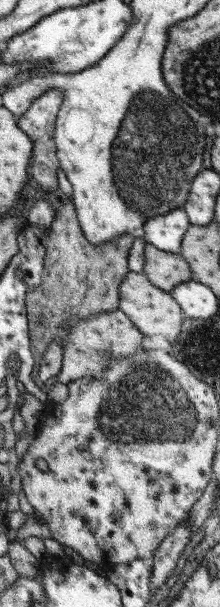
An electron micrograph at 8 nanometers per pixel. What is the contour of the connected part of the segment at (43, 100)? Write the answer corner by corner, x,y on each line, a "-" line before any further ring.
52,88
36,98
33,105
29,105
29,108
22,115
16,117
20,129
24,130
24,133
28,134
32,140
32,165
30,165
32,177
38,181
42,191
51,195
55,194
58,197
60,197
58,187
59,159
56,153
55,127
57,126
60,105
62,105
62,90

